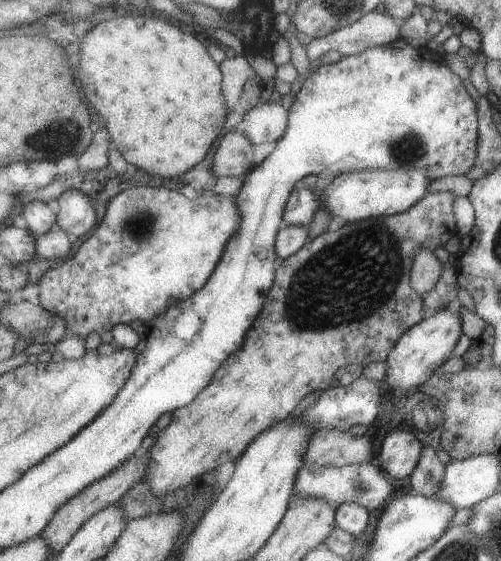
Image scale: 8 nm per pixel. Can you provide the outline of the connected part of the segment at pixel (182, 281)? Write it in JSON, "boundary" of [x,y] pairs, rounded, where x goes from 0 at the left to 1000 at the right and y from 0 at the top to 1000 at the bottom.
{"boundary":[[[283,333],[257,335],[246,344],[232,348],[220,360],[212,374],[212,383],[182,422],[172,426],[160,439],[156,449],[142,462],[128,463],[128,469],[114,478],[98,480],[84,490],[78,508],[82,510],[82,544],[98,553],[104,560],[122,563],[132,570],[142,597],[156,597],[164,602],[176,602],[184,592],[196,597],[224,590],[232,579],[240,576],[259,578],[267,570],[283,570],[297,574],[307,565],[315,565],[329,558],[353,537],[365,537],[379,531],[383,522],[407,513],[407,508],[419,499],[429,487],[431,476],[437,472],[453,435],[461,424],[477,414],[479,401],[485,399],[485,385],[479,381],[475,367],[475,353],[461,349],[437,349],[423,337],[405,346],[397,346],[395,353],[377,357],[355,340],[337,339],[327,333]]]}

